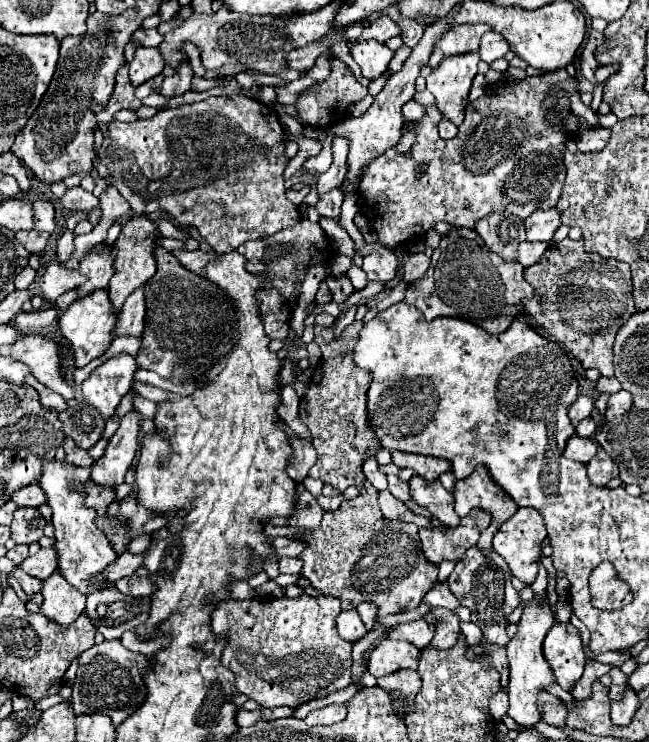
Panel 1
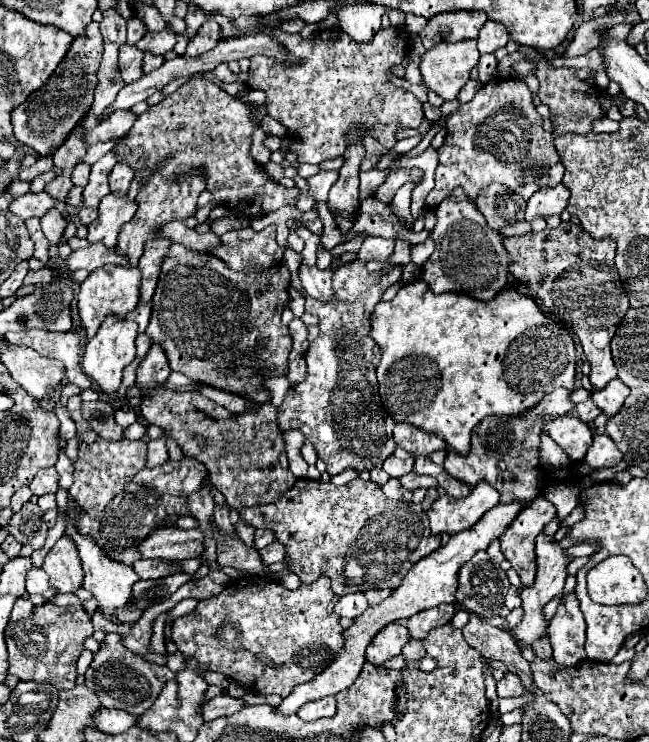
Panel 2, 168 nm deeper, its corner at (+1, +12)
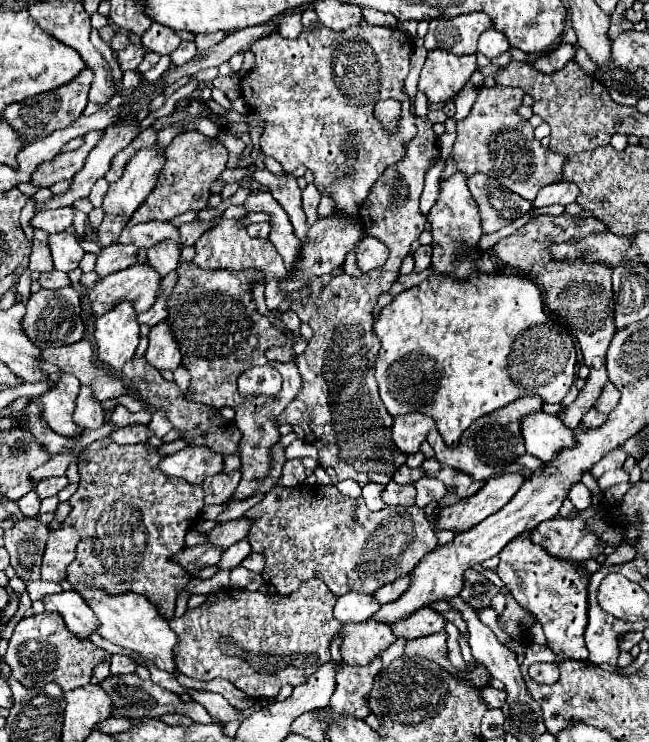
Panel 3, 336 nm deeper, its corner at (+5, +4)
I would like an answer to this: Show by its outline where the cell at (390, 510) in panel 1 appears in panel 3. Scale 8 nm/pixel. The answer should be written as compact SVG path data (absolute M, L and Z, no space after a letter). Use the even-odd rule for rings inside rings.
M390 482L382 492L382 500L388 506L412 506L414 496L416 496L416 488L412 484L400 486L396 482Z

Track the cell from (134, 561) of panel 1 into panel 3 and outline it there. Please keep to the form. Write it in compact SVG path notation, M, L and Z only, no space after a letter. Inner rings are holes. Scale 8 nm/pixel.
M242 516L242 518L224 522L224 524L216 526L214 530L210 530L208 532L208 542L218 546L218 548L230 548L238 540L246 538L248 530L250 530L250 520L246 520L246 516Z

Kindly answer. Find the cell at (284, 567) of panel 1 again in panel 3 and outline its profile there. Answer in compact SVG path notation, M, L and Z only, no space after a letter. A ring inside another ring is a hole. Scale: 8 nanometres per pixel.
M250 552L250 554L242 560L240 566L248 568L248 570L252 570L252 572L262 572L262 568L264 568L264 556L262 556L262 554L256 554L256 552Z

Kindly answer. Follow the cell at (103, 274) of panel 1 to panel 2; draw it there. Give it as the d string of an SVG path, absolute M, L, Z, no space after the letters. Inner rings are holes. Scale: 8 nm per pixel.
M108 194L98 206L98 218L92 224L88 224L86 240L90 244L102 242L108 248L114 248L118 244L120 228L132 220L134 212L136 212L134 200Z

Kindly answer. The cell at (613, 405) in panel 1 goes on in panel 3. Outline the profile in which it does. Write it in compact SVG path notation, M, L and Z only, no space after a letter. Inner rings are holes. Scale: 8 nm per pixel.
M606 382L604 388L602 388L602 394L598 396L594 408L598 412L604 412L604 414L610 414L618 404L618 388L612 384L612 382Z

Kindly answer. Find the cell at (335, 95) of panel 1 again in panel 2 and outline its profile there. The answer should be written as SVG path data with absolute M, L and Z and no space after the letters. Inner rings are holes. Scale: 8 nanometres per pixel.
M340 28L322 30L312 40L284 32L276 32L274 38L288 48L286 62L304 60L304 66L288 68L280 60L254 56L250 58L252 74L246 84L266 92L266 112L294 136L290 150L298 152L298 162L320 164L342 156L346 148L344 136L356 124L368 128L384 148L394 148L398 142L396 132L422 124L422 102L414 94L396 88L386 76L408 52L408 32L402 28L382 28L370 44L354 42Z

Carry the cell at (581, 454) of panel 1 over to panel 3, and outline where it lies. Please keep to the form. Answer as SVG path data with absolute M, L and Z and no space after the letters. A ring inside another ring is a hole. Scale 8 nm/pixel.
M532 412L520 420L526 452L542 462L552 460L562 448L574 446L574 432L568 430L562 420L546 412Z

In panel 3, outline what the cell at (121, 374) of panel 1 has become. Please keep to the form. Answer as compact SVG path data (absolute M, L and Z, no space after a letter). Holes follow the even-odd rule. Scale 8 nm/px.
M126 300L96 320L94 334L98 342L98 360L112 370L122 370L136 352L140 336L136 316L134 306Z

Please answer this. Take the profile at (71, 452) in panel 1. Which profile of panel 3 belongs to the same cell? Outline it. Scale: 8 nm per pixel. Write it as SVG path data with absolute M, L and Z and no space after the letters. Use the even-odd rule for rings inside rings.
M82 386L80 396L78 396L78 402L76 402L74 422L76 422L80 428L96 430L96 428L100 428L100 426L104 424L104 418L106 418L106 412L104 412L104 408L102 408L102 402L92 396L90 388Z

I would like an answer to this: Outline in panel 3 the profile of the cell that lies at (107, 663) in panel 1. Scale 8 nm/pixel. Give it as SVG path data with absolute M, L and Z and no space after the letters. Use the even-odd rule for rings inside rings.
M126 674L126 676L110 676L102 682L102 686L106 688L106 692L110 694L110 698L114 700L114 714L118 716L126 716L130 720L146 720L146 718L160 718L164 714L184 714L188 718L192 718L194 722L206 724L206 722L214 722L212 716L208 714L208 710L198 704L198 702L182 702L176 694L156 686L152 680L140 680L136 674Z

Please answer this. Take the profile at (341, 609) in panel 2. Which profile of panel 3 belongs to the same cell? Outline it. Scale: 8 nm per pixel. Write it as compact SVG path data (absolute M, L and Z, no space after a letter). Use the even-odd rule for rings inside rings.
M350 592L346 596L340 596L334 606L334 616L340 622L364 622L372 618L380 608L380 602L374 598L374 594L358 594Z

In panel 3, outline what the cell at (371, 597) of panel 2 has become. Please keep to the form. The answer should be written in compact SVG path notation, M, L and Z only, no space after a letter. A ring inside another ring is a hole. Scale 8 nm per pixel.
M410 574L408 576L402 576L402 578L398 578L396 582L392 582L392 584L386 584L386 586L382 586L374 596L376 596L376 600L380 602L380 604L386 604L386 602L394 602L398 596L400 596L400 592L406 588L406 586L410 586Z

